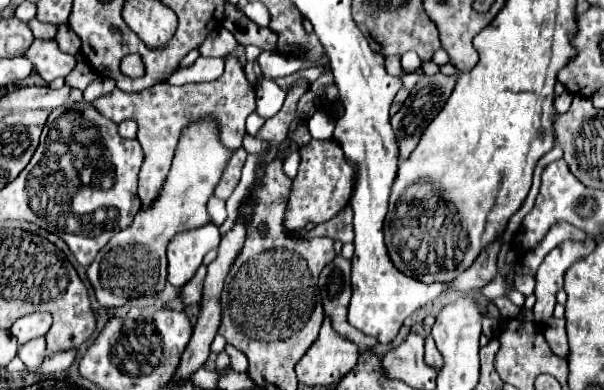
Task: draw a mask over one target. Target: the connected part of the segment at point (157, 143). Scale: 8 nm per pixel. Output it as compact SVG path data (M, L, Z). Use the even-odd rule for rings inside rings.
M226 57L224 75L214 81L186 83L180 87L158 83L140 93L126 93L126 91L114 89L112 93L96 99L92 105L94 109L98 109L100 115L108 117L114 123L122 123L126 119L138 121L138 141L144 153L144 165L140 169L140 187L138 187L142 207L148 207L156 197L156 191L160 191L160 185L164 183L164 177L168 175L170 163L174 159L180 135L190 123L202 117L216 121L220 143L226 149L238 149L246 133L246 127L244 127L246 117L256 109L254 89L248 87L244 69L236 57Z

